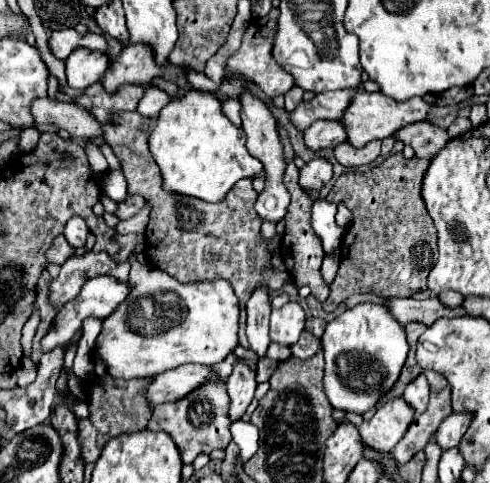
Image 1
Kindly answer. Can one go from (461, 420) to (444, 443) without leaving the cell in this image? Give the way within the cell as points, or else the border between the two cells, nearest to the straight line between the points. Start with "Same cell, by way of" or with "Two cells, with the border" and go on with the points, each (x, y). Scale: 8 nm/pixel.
Same cell, by way of (443, 435)

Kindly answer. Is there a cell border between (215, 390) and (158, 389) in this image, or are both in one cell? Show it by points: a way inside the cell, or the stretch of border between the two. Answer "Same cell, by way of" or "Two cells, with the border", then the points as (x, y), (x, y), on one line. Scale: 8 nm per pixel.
Two cells, with the border (152, 407), (164, 404), (165, 402), (180, 400), (189, 394), (191, 390), (197, 389), (202, 383), (216, 379), (212, 367)

